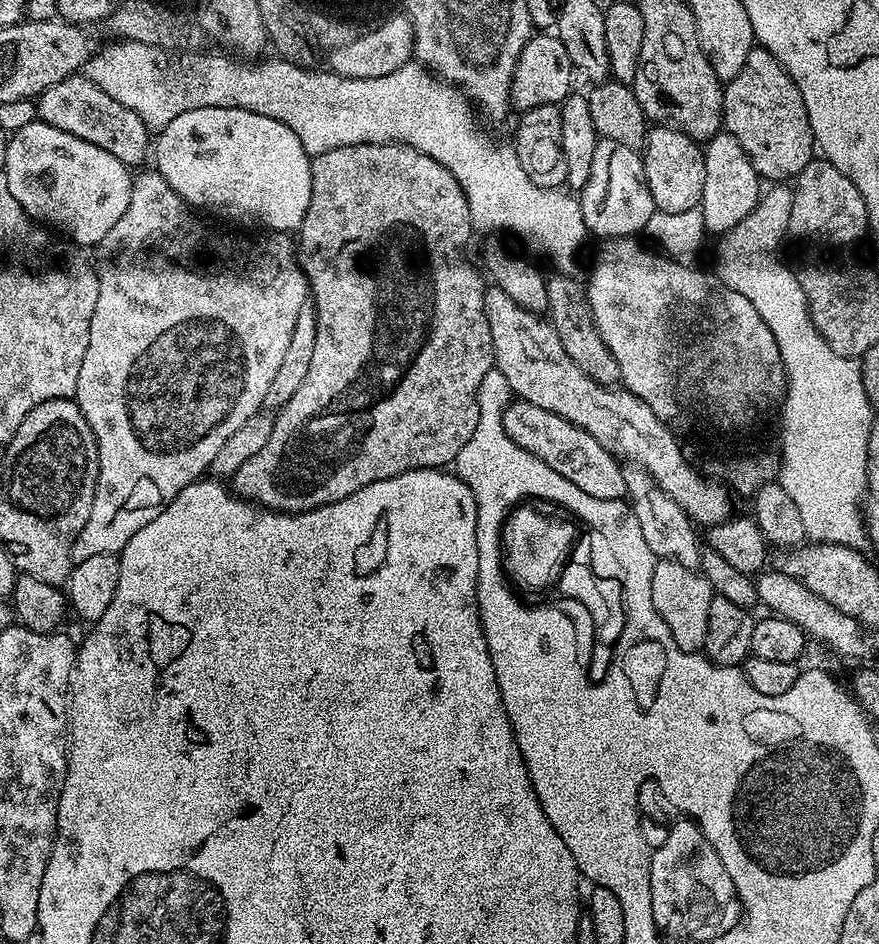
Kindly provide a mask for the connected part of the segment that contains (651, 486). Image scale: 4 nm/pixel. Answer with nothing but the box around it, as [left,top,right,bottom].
[624,466,702,569]

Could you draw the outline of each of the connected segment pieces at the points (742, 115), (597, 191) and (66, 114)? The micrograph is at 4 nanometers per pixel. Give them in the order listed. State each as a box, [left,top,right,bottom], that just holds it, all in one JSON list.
[[723,46,814,182],[578,139,656,237],[38,75,150,166]]

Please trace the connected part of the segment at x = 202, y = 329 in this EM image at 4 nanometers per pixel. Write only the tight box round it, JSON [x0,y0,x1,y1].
[72,170,310,564]

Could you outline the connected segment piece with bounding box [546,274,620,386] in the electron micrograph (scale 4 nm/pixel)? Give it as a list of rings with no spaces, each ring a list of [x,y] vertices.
[[[552,274],[547,277],[546,298],[548,299],[547,319],[552,329],[558,334],[566,354],[574,361],[574,366],[582,370],[592,380],[605,386],[612,386],[620,380],[618,362],[614,354],[610,354],[610,346],[602,342],[602,334],[598,334],[598,326],[592,317],[592,311],[588,305],[588,293],[585,285],[576,281],[572,274]]]

